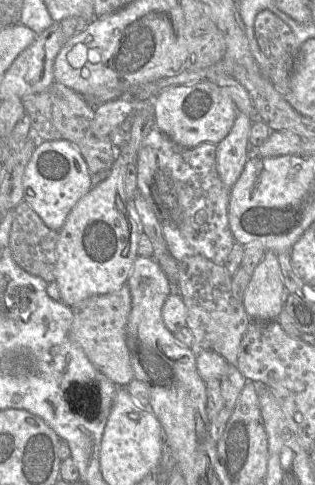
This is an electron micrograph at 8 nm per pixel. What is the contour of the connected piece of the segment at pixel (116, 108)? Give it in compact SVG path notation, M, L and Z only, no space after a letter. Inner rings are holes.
M118 98L94 106L91 130L97 136L109 136L111 131L134 112L134 103L129 98Z

